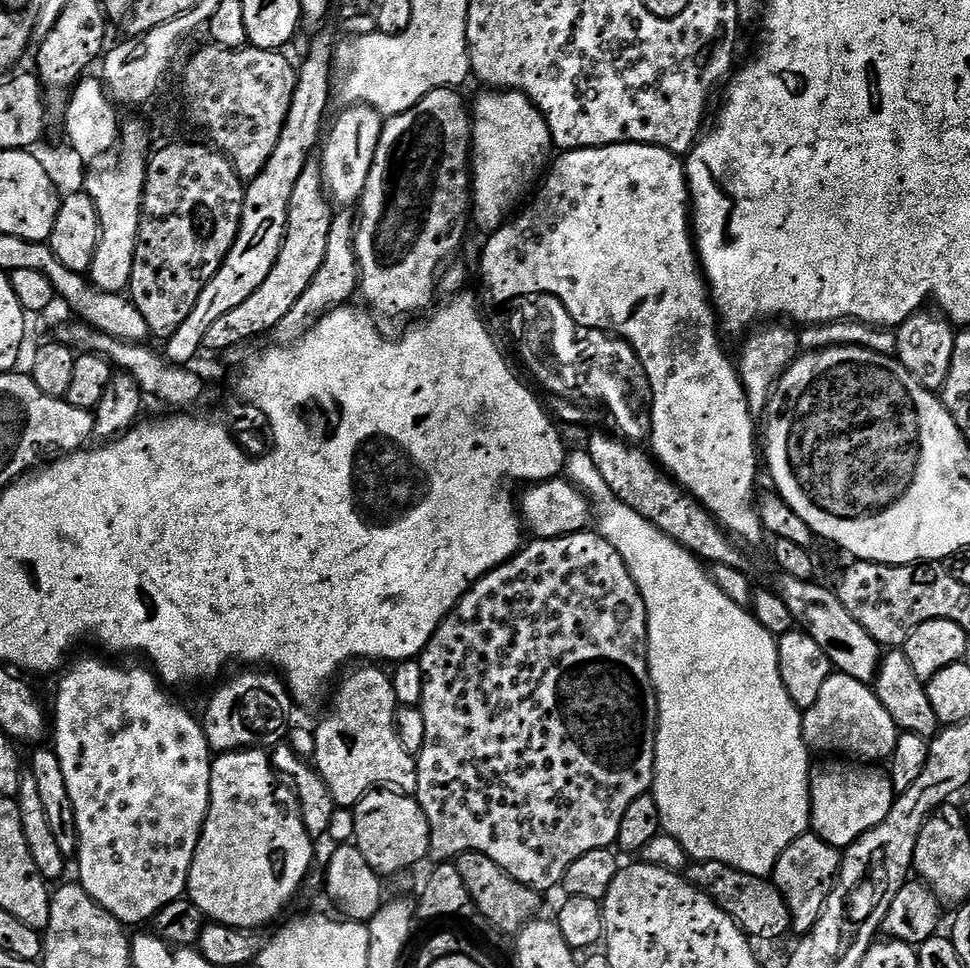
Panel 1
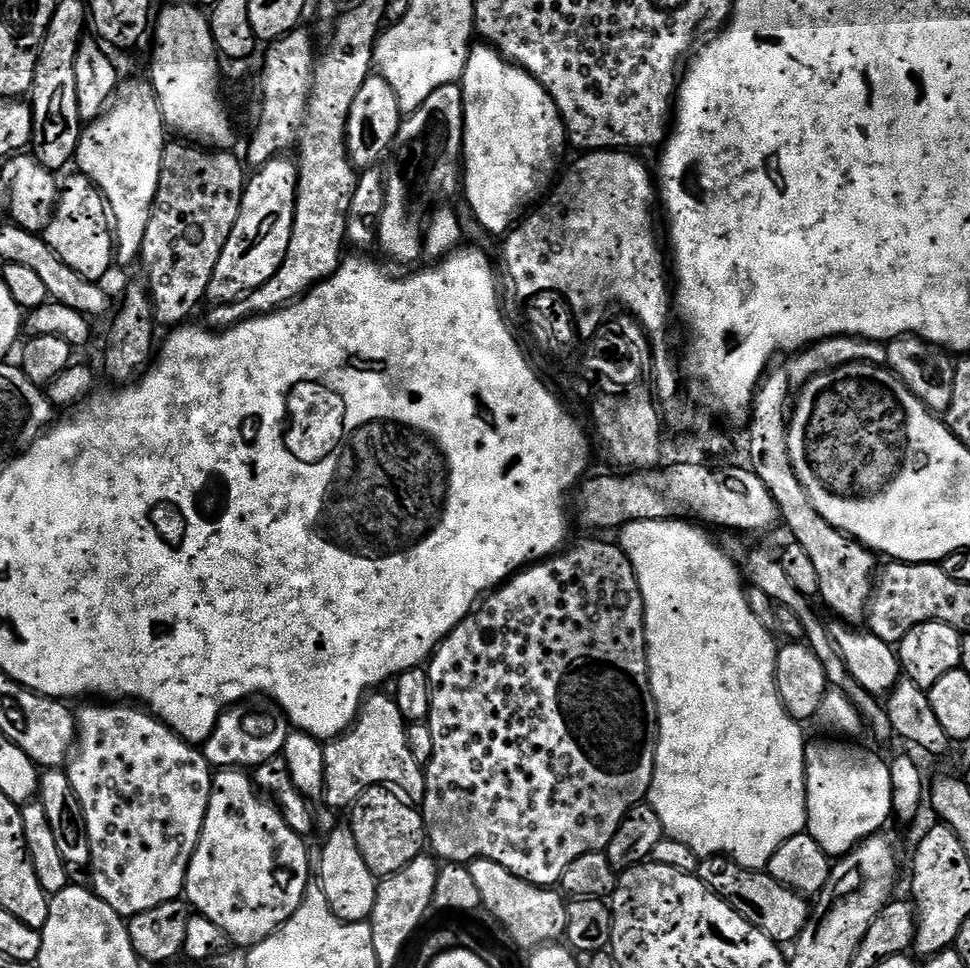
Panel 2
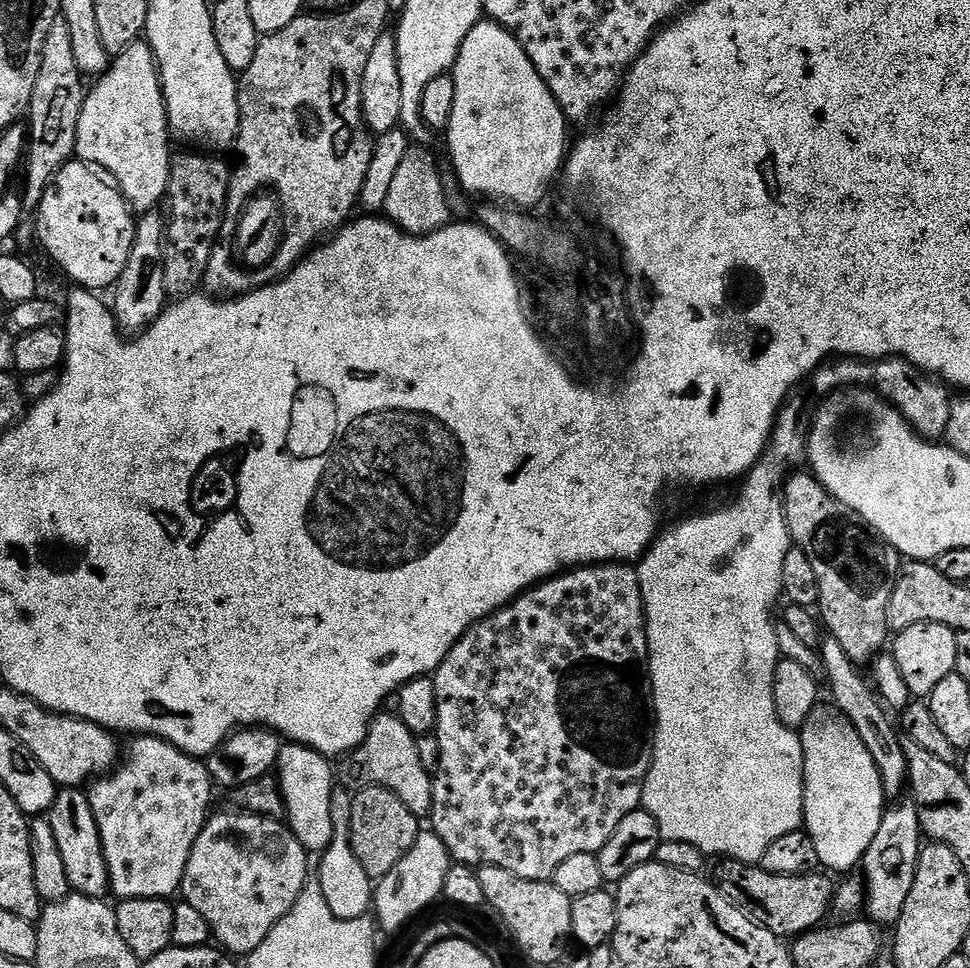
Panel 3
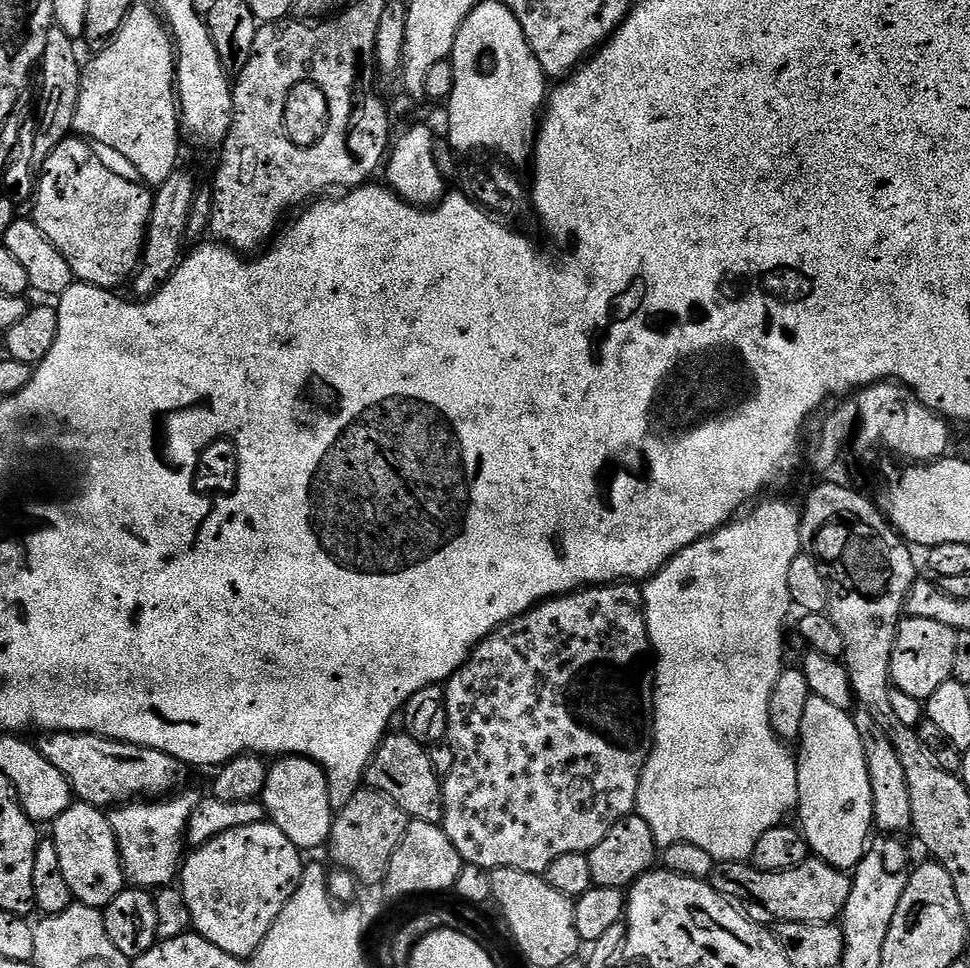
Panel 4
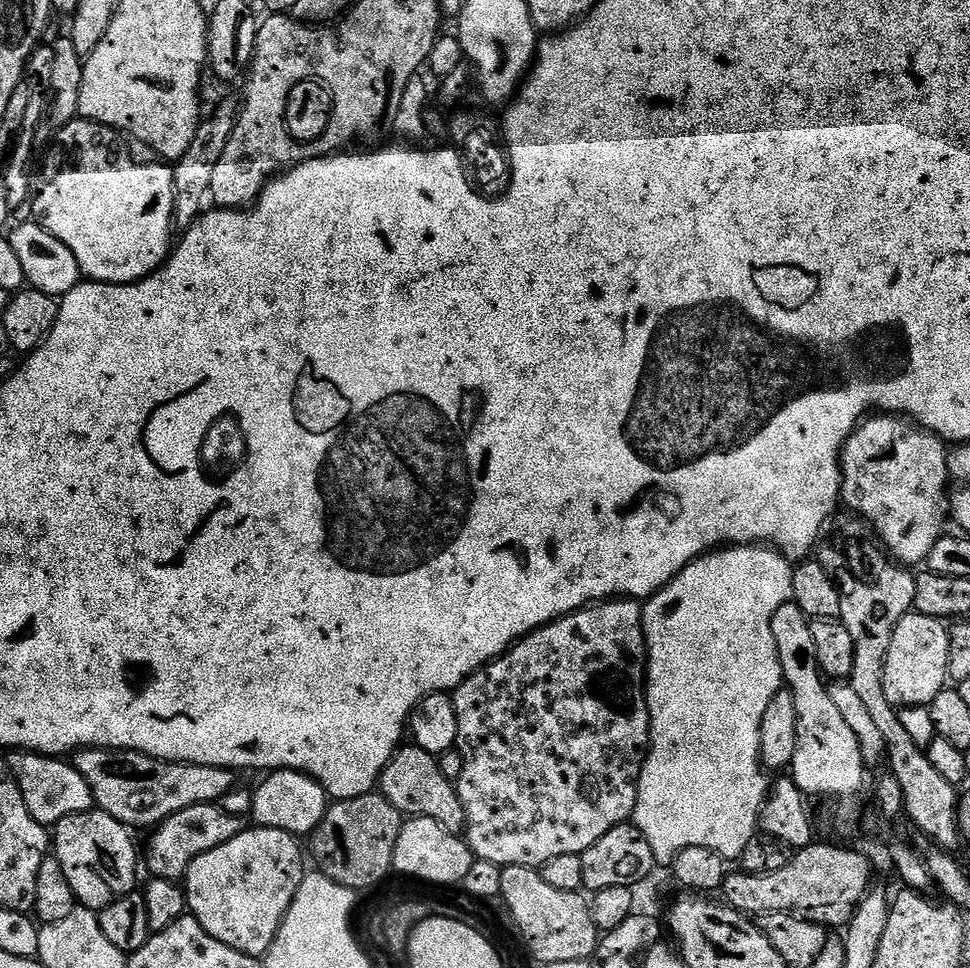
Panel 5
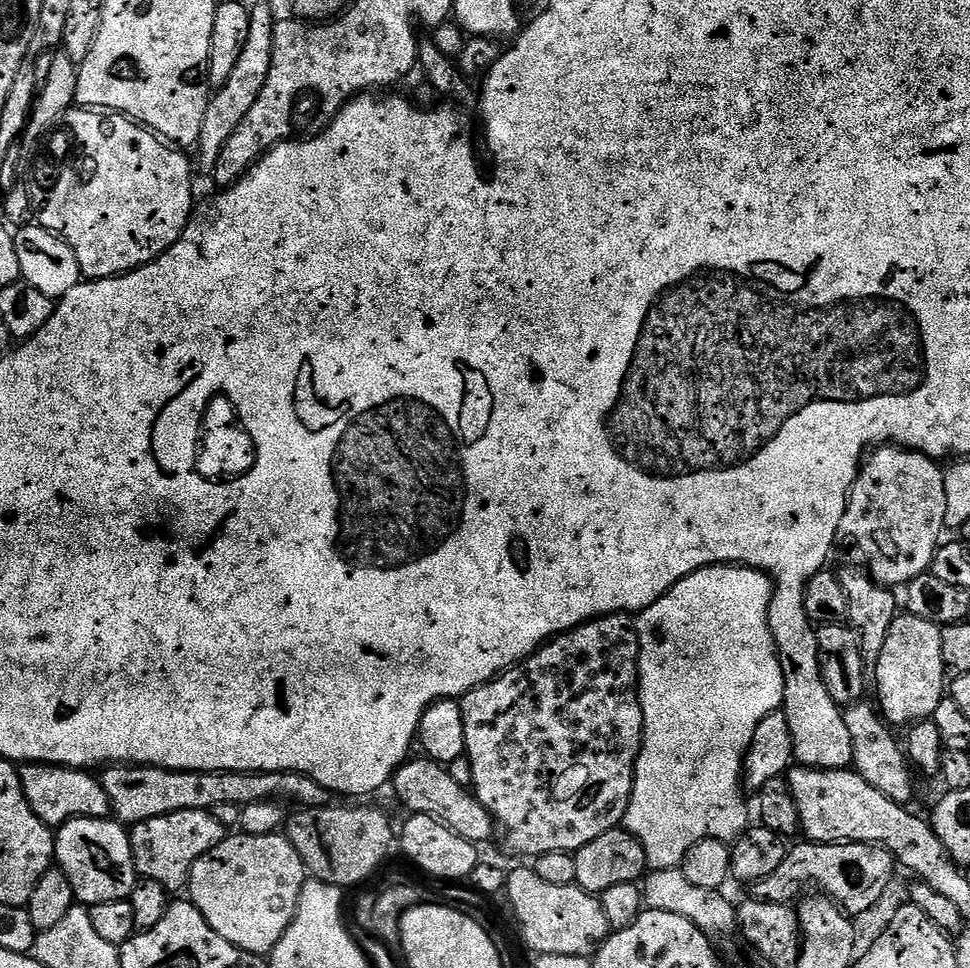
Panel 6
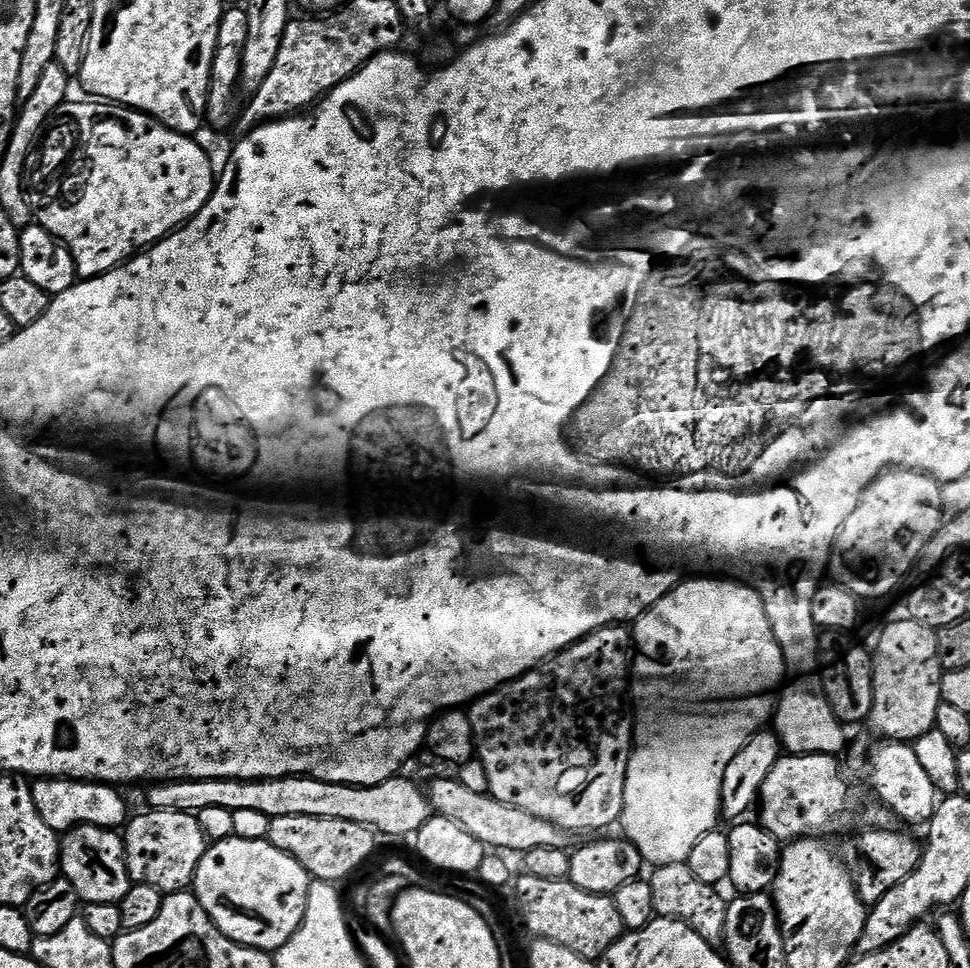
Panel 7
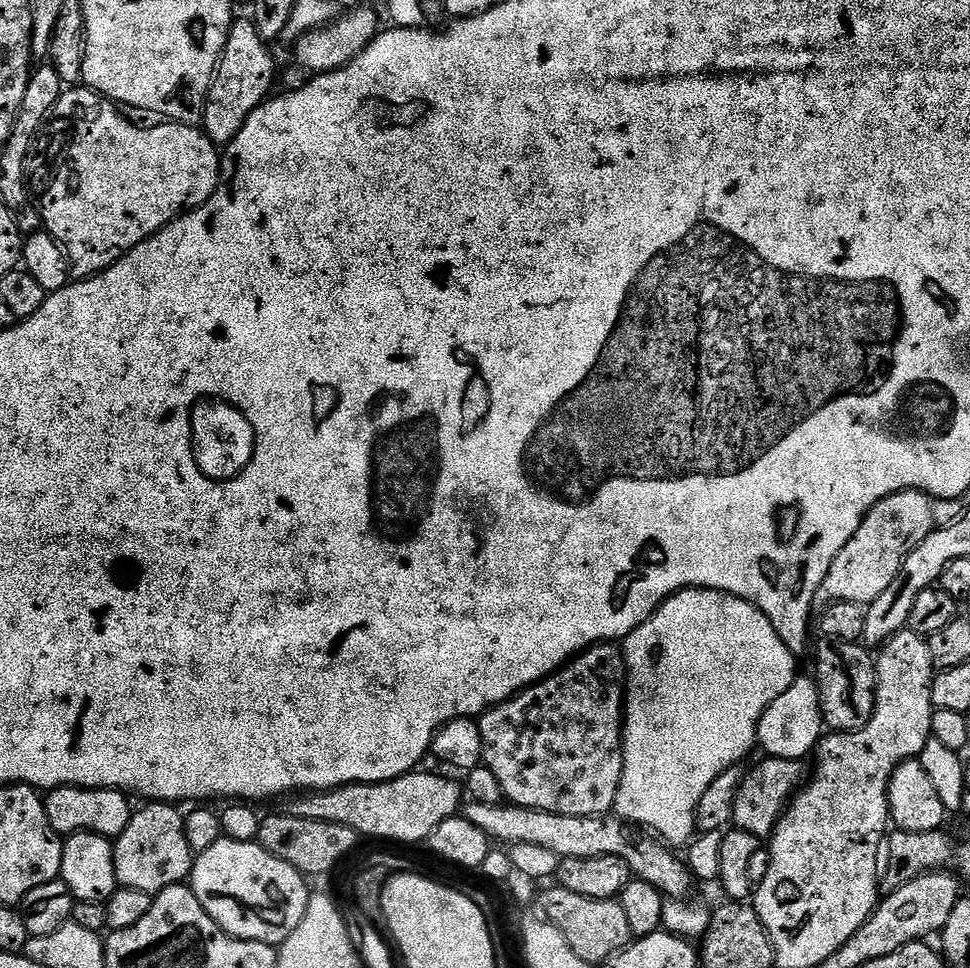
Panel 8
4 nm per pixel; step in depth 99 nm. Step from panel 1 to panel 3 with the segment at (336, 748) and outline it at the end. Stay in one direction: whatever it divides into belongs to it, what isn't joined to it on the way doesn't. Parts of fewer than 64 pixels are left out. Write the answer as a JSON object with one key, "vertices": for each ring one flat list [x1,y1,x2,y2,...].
{"vertices":[[377,715,368,725,368,737,363,744,351,753,352,768,360,782,372,786,388,788,413,812,417,818,424,818,432,811,432,782,433,777,422,766,422,758,418,758,417,737,400,720,399,715]]}

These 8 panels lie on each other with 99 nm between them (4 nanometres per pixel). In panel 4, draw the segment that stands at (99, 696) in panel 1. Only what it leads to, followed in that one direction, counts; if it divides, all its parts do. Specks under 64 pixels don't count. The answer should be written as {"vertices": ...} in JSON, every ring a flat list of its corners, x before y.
{"vertices":[[184,792,151,802,129,802,108,816,120,846,120,861,129,885,145,890,169,887,179,877,186,856,188,823,202,799,201,793]]}

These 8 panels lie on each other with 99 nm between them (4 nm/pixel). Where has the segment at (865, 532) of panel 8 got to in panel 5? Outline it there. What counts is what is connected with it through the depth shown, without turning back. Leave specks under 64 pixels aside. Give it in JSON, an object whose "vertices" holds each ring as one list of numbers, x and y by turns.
{"vertices":[[896,414,869,415,844,442,844,451,840,454,841,501,875,528,883,547,905,566,923,565,930,550,934,550,934,542,938,542,945,531,946,493,950,485,948,453,945,441,939,436,923,431,919,424]]}

